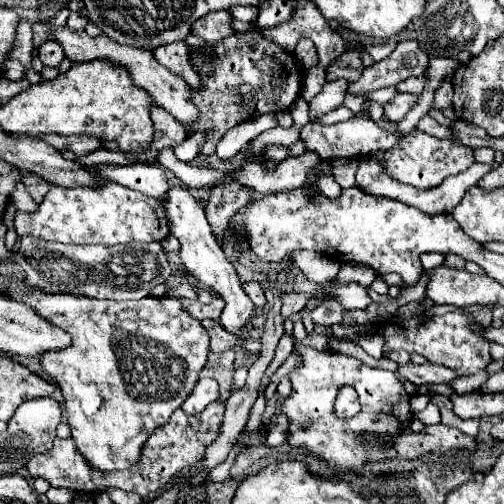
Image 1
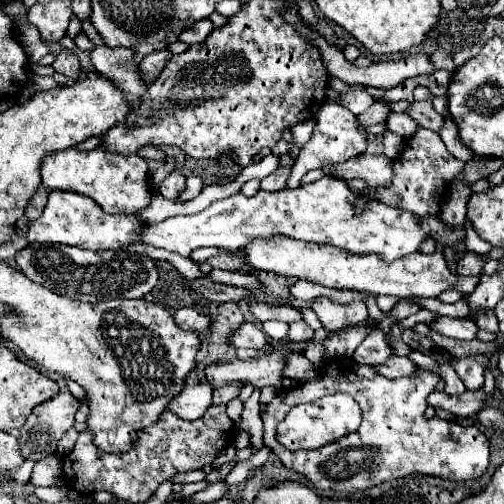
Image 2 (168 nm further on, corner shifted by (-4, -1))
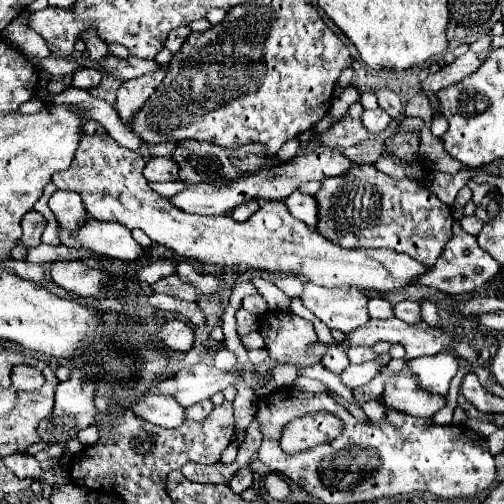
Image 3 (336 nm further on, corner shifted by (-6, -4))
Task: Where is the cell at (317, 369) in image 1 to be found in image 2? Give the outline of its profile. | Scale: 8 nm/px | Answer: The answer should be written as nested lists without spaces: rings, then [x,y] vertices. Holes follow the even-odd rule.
[[[332,361],[320,369],[320,379],[302,383],[292,389],[282,389],[262,411],[264,445],[280,457],[290,471],[304,475],[316,489],[334,489],[354,493],[376,487],[384,481],[402,479],[408,475],[428,475],[448,481],[472,481],[486,473],[490,449],[488,437],[474,425],[460,425],[446,419],[426,419],[426,395],[434,391],[440,375],[428,369],[418,369],[412,377],[384,379],[372,373],[372,367],[358,363]],[[350,393],[362,409],[358,431],[328,443],[314,451],[288,451],[276,441],[276,425],[286,413],[300,403],[316,401],[322,395]]]

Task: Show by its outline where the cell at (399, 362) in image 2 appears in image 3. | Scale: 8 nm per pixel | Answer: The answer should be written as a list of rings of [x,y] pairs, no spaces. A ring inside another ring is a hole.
[[[380,354],[376,356],[374,360],[368,360],[360,366],[356,364],[350,364],[340,376],[342,376],[342,382],[348,386],[348,388],[358,388],[358,386],[364,386],[368,384],[372,378],[376,378],[378,374],[382,374],[382,370],[390,364],[392,356],[390,354]]]

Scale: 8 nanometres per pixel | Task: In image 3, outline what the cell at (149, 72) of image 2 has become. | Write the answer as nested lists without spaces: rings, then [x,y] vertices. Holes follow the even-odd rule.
[[[158,68],[152,74],[144,74],[140,78],[124,82],[118,90],[118,100],[116,100],[116,110],[120,118],[130,122],[132,120],[130,116],[134,116],[136,110],[150,98],[150,94],[158,88],[162,78],[164,78],[164,68]]]

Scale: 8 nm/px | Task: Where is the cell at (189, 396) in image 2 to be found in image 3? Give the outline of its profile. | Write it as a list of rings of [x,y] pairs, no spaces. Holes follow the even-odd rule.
[[[154,392],[144,394],[134,406],[134,414],[138,414],[144,420],[150,420],[152,424],[164,426],[164,428],[178,428],[182,422],[186,422],[186,408],[178,404],[176,400],[170,400],[170,396],[158,396]]]

